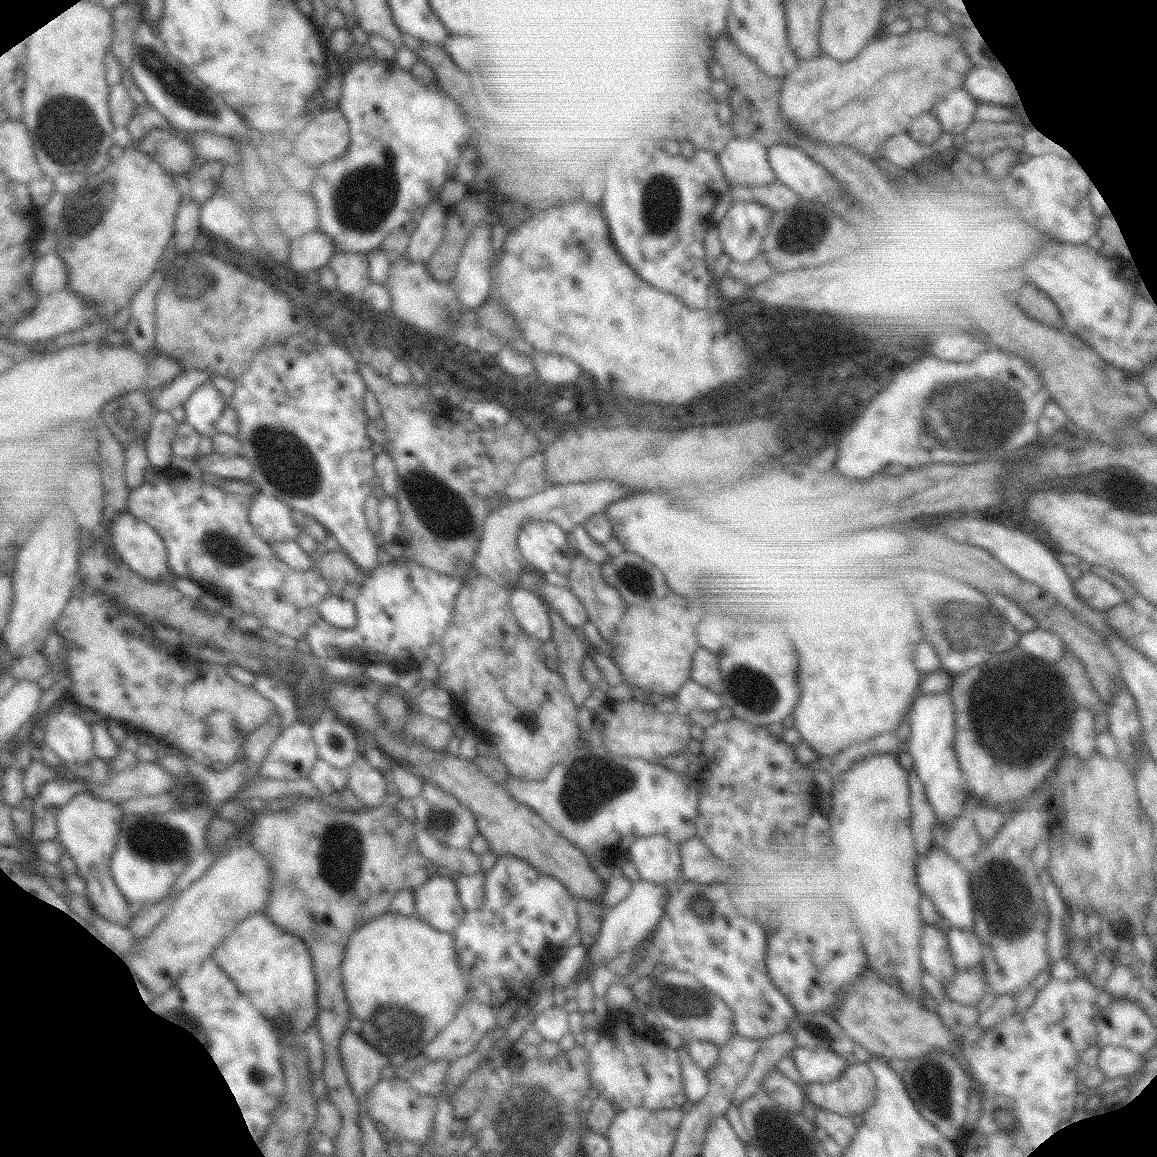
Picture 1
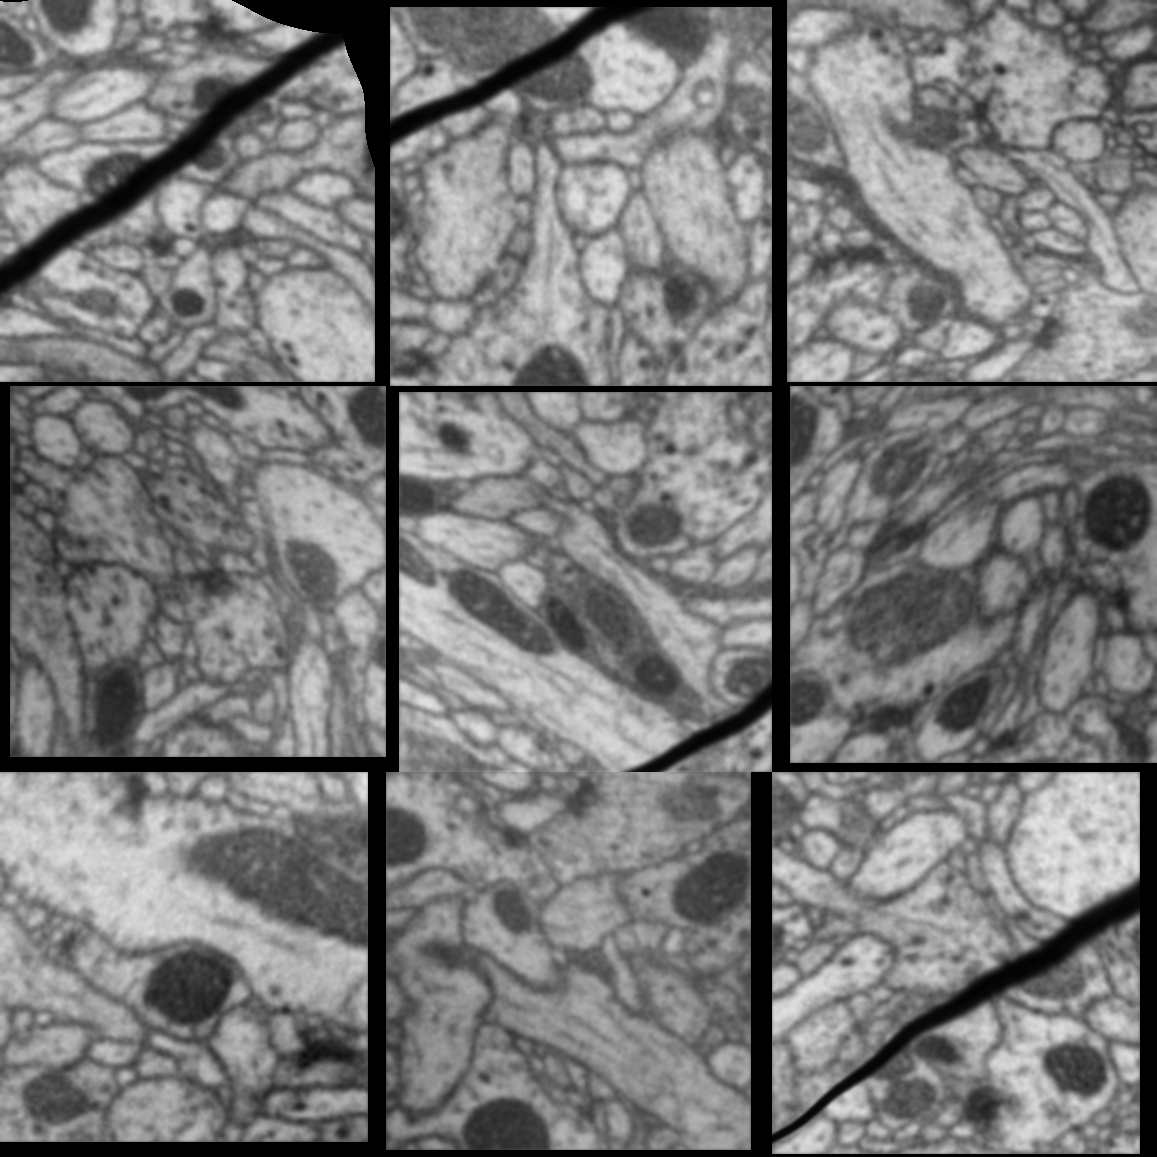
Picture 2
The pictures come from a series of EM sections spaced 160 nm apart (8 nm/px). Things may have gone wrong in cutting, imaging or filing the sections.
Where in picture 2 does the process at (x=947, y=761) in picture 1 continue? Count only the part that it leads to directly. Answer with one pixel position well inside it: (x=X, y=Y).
(x=907, y=851)

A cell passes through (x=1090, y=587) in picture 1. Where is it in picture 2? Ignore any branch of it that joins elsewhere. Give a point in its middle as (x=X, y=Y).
(x=243, y=1044)

